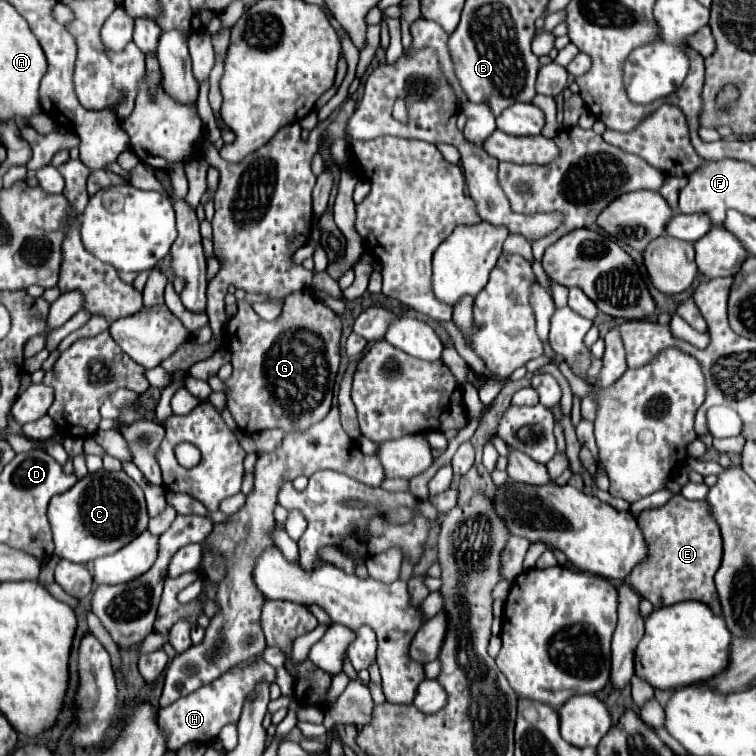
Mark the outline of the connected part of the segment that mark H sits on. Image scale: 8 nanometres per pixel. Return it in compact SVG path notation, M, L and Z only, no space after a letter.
M263 660L249 666L249 668L227 672L221 678L213 680L209 686L203 686L197 692L185 696L185 698L179 698L177 702L173 702L167 708L161 708L159 710L159 728L165 734L167 750L179 750L181 746L185 746L189 742L207 744L209 740L217 738L217 734L221 732L221 728L225 724L239 720L241 706L243 706L247 694L261 680L269 680L269 682L277 680L277 670L271 664L263 662Z

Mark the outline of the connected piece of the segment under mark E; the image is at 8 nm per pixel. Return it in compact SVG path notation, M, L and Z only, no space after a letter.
M675 494L667 504L643 510L637 516L637 522L649 542L649 562L645 568L633 570L633 578L629 578L639 594L655 608L683 600L699 600L713 608L715 614L721 614L713 584L713 576L721 564L721 534L713 518L709 518L709 506L705 506L705 500L695 502Z

